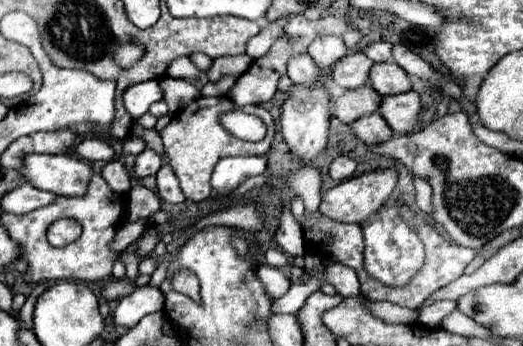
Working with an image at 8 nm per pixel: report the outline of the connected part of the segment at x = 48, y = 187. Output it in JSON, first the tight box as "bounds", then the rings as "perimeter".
{"bounds":[21,155,93,195],"perimeter":[[[25,155],[21,175],[37,189],[55,195],[83,195],[93,169],[87,161],[63,155]]]}

